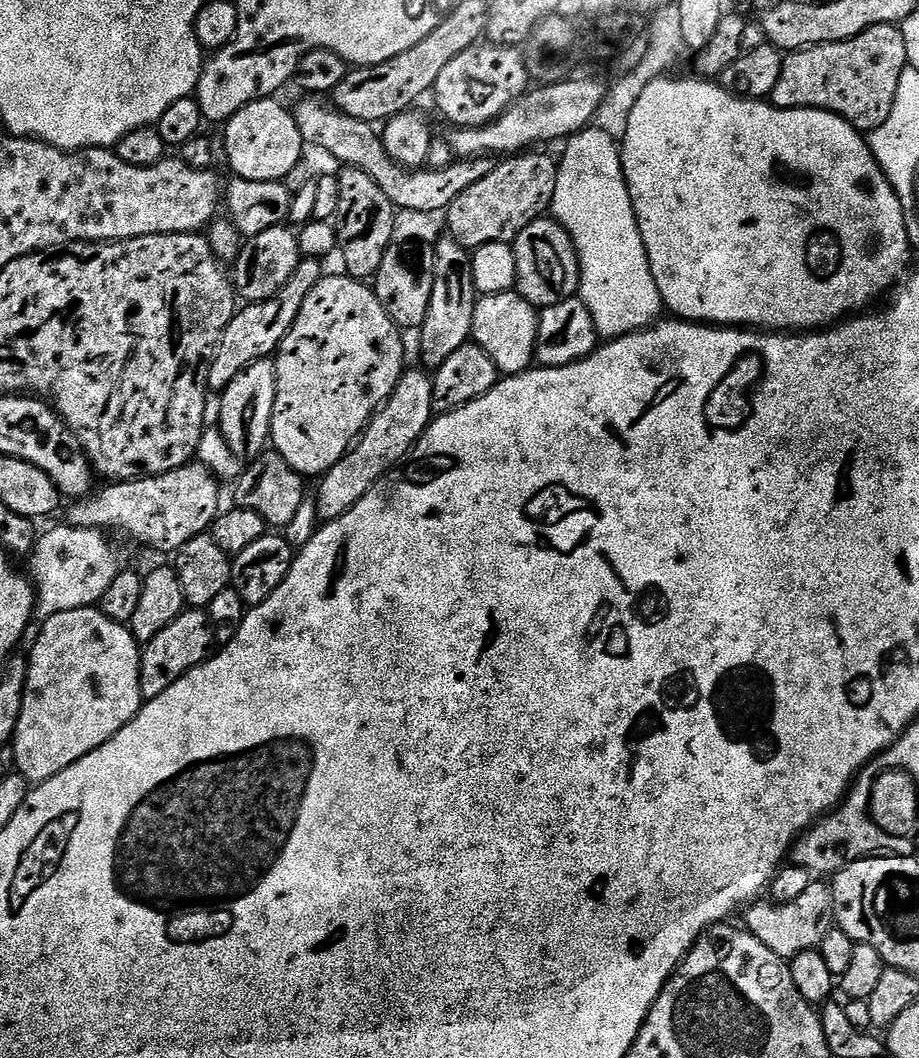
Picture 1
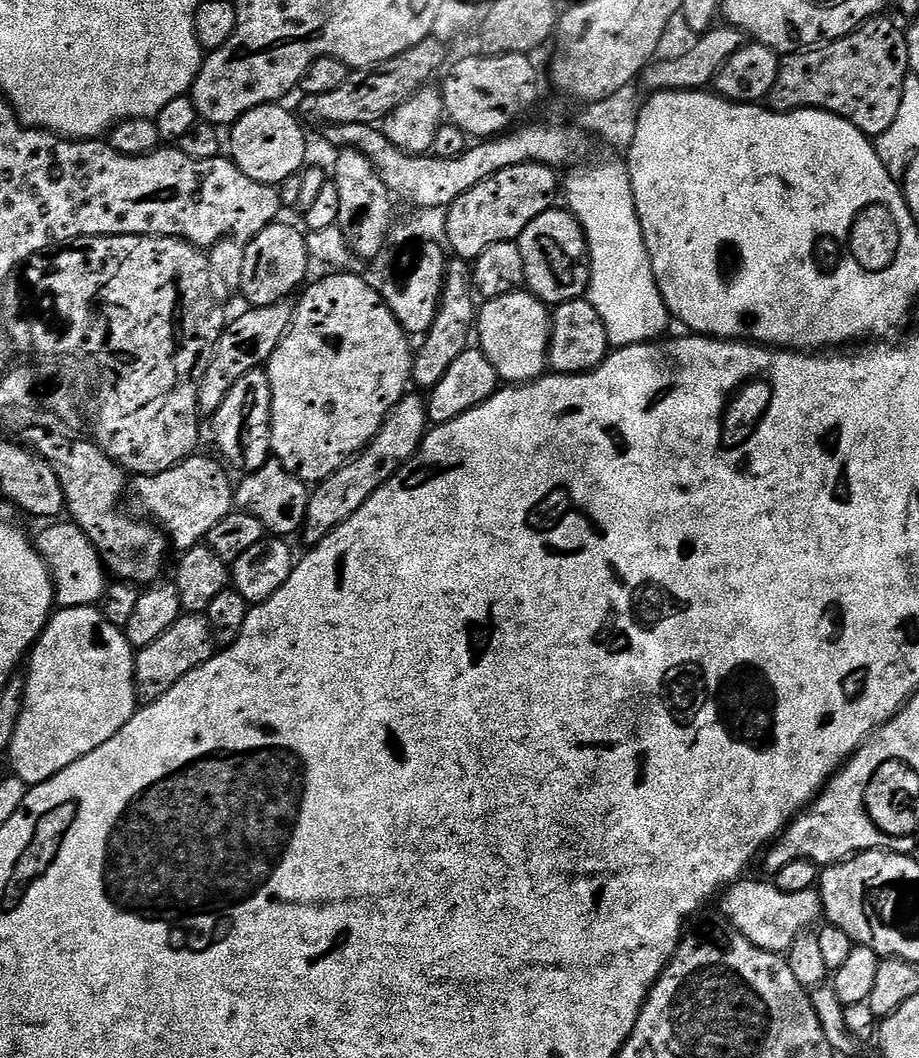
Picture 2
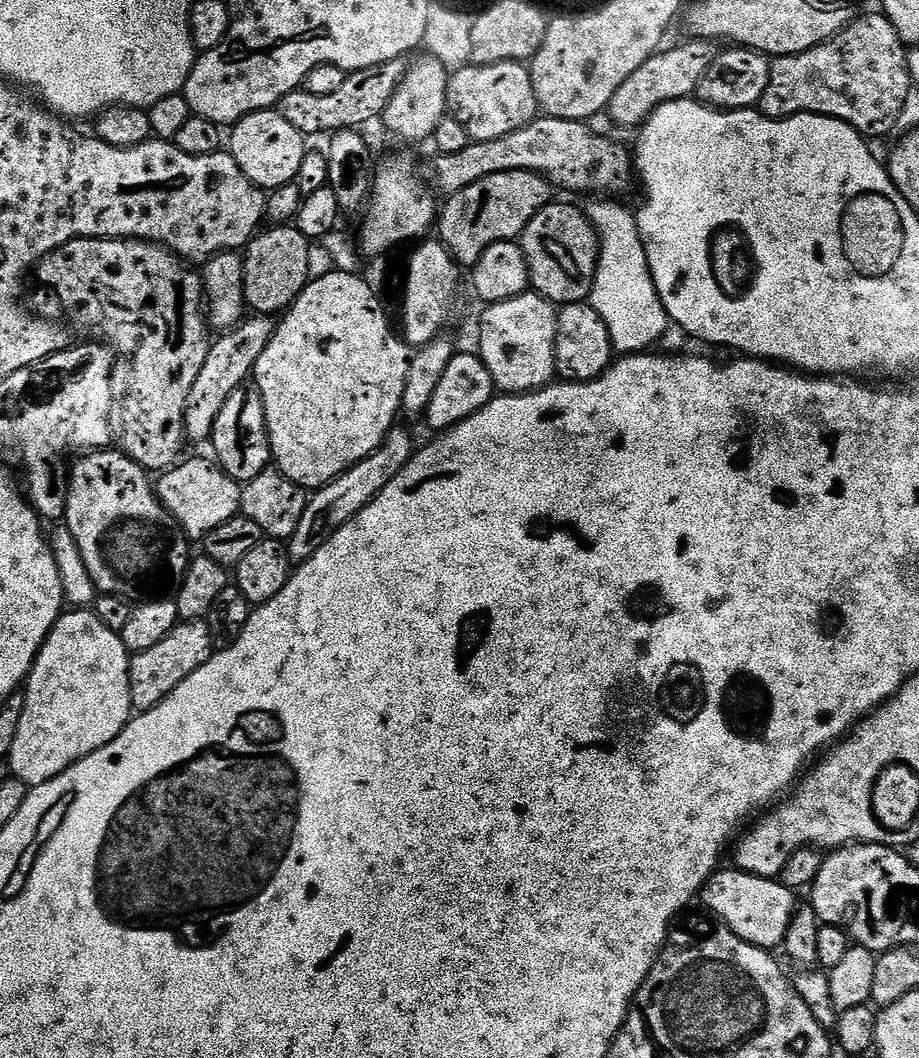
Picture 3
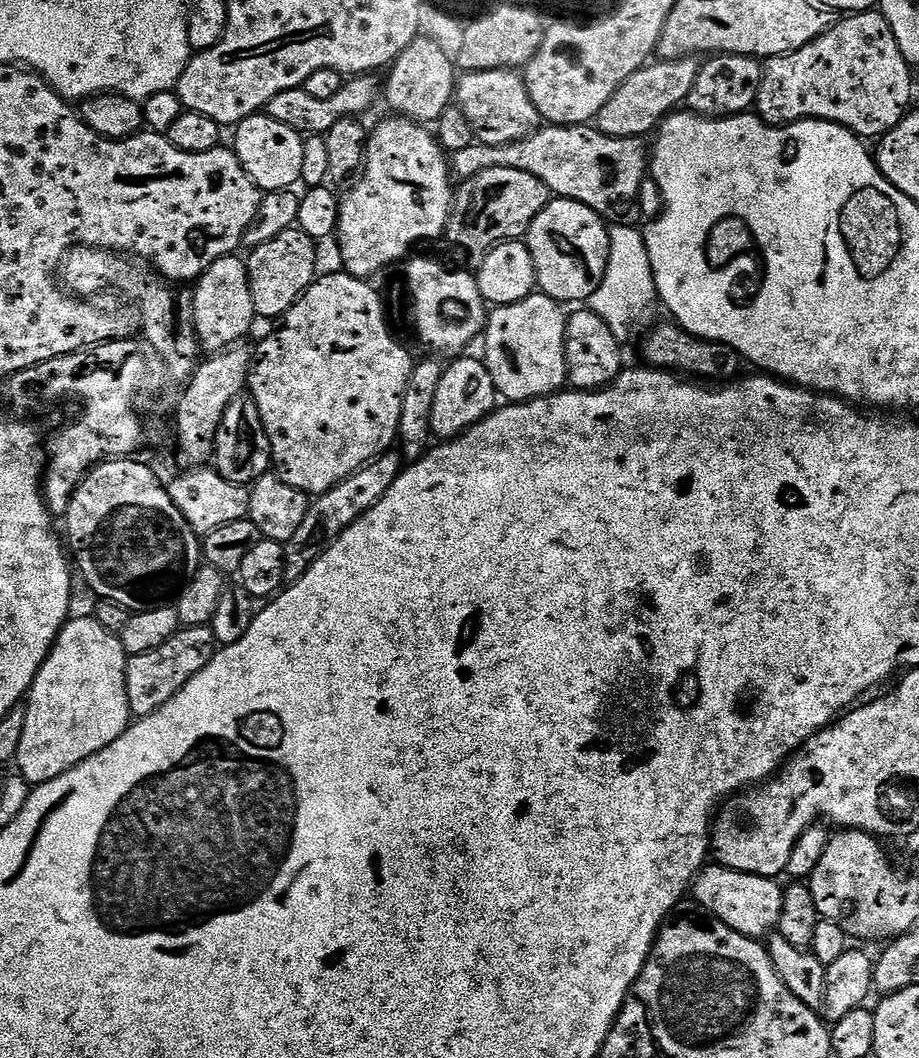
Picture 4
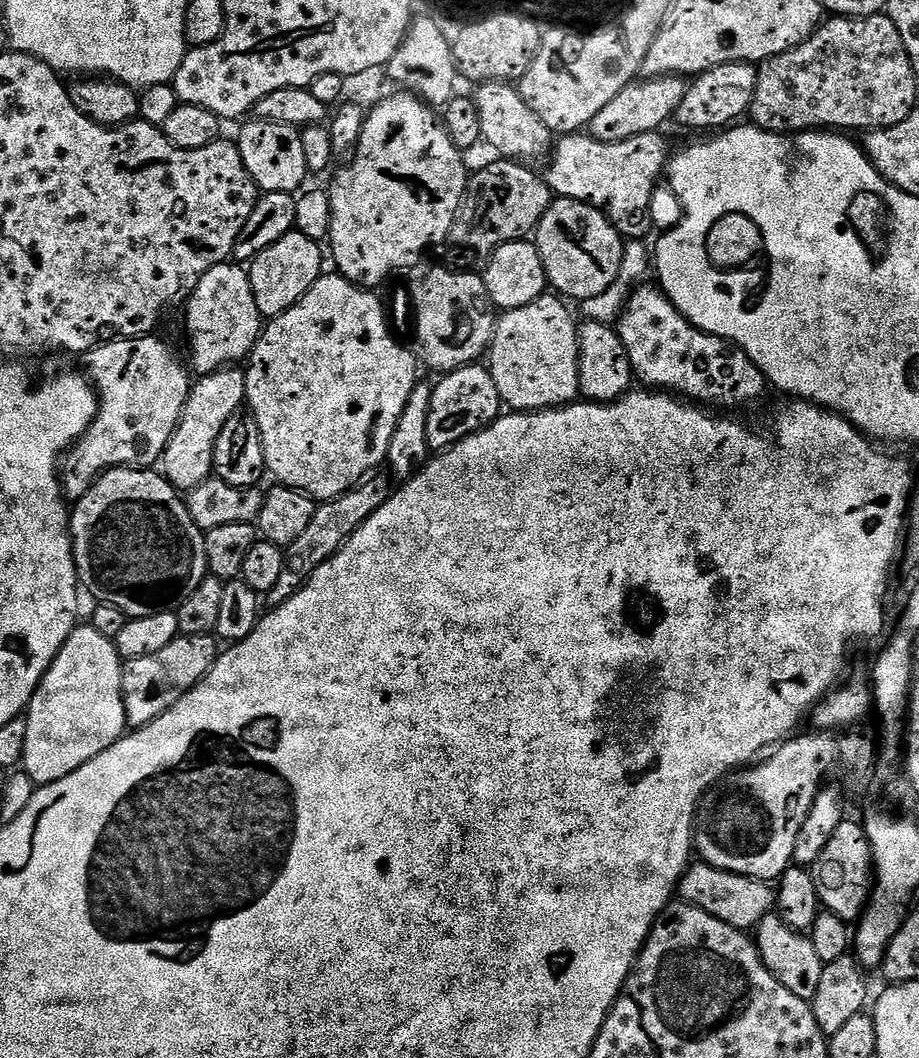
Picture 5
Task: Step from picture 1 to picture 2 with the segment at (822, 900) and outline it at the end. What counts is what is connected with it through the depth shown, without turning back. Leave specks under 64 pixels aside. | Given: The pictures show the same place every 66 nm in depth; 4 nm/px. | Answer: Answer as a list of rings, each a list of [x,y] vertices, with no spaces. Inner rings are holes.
[[[741,878],[728,885],[719,897],[723,919],[739,930],[754,946],[767,952],[787,953],[788,948],[803,932],[813,927],[816,919],[821,919],[820,893],[815,887],[797,892],[783,892],[775,883],[764,880]]]

